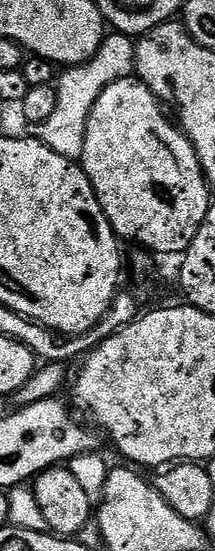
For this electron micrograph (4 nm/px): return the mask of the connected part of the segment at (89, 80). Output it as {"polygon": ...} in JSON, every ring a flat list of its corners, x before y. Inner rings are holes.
{"polygon":[[111,32,102,38,102,45,92,59,79,65,63,68,56,77,56,107,49,119,33,126,33,136,44,142,56,155,71,159,81,158,84,151,84,135,88,131,88,115,96,107,96,99,113,81,119,81,134,73,136,59,136,41,129,33]]}

